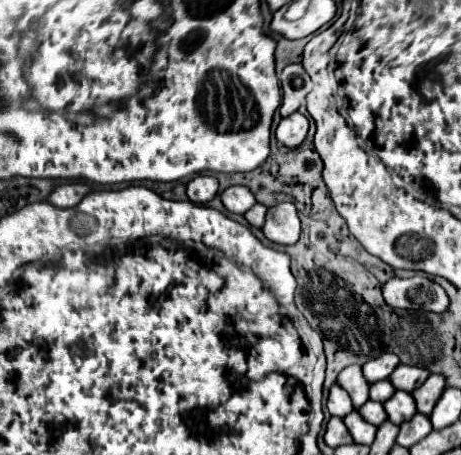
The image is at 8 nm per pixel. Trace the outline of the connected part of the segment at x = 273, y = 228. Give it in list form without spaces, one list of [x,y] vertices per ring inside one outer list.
[[[279,203],[267,211],[263,233],[269,241],[279,245],[293,245],[299,241],[299,217],[293,203]]]

